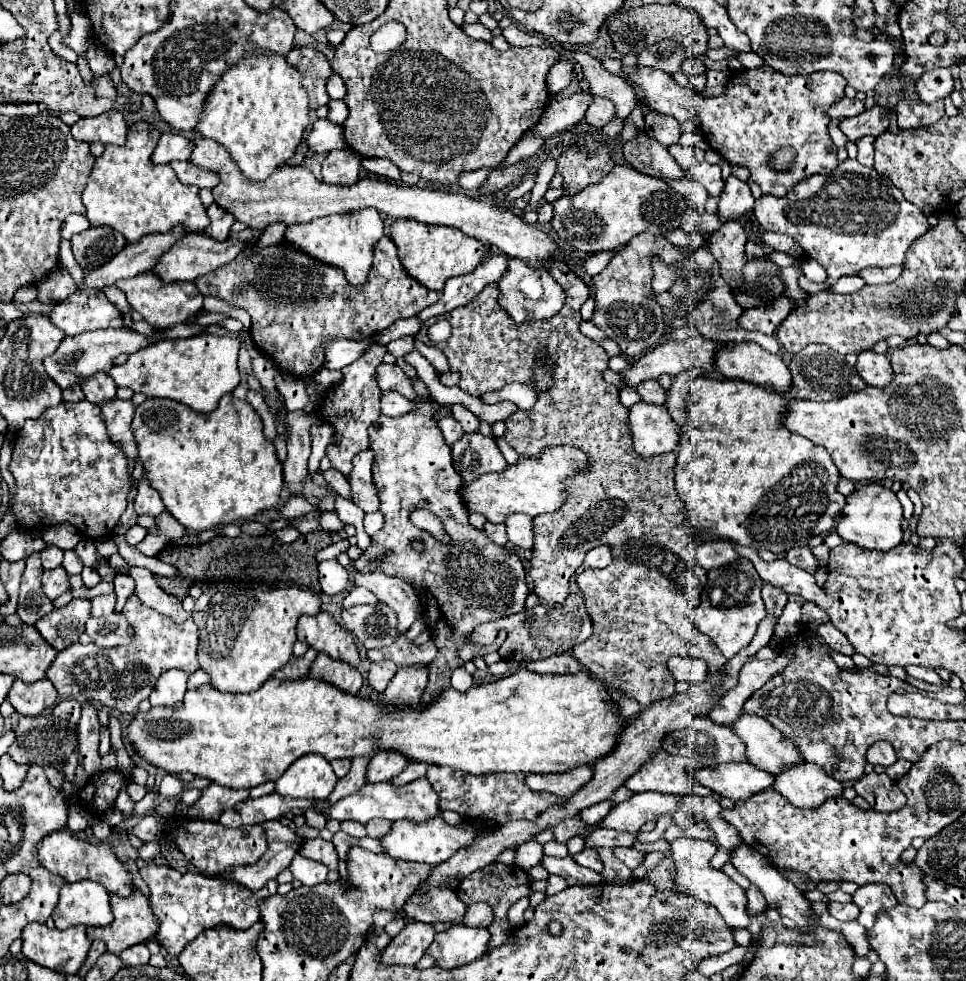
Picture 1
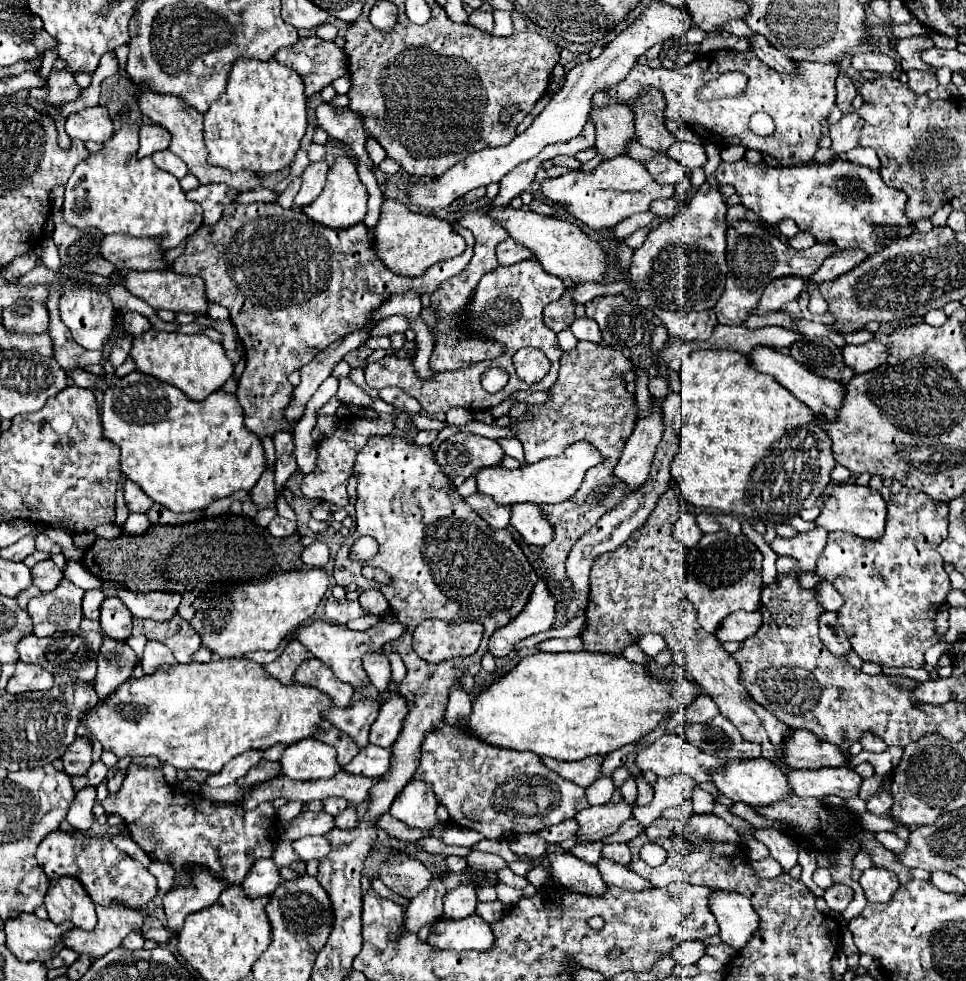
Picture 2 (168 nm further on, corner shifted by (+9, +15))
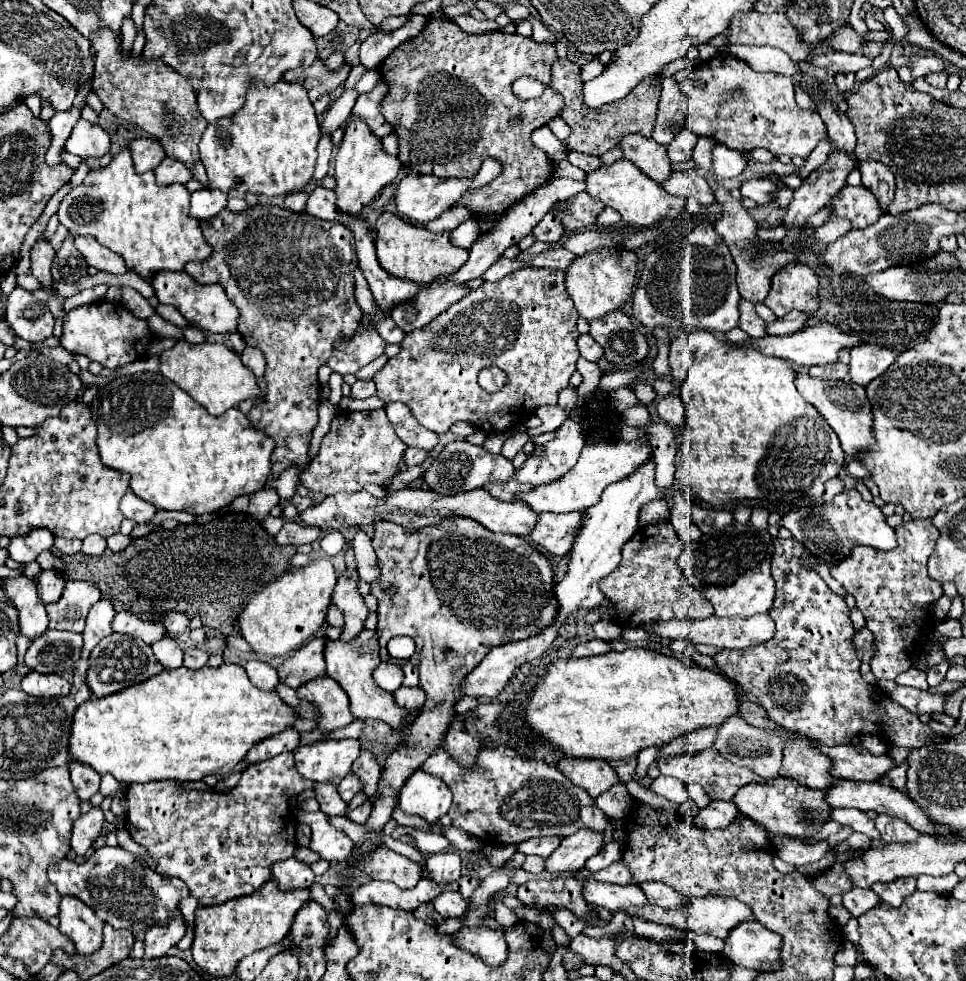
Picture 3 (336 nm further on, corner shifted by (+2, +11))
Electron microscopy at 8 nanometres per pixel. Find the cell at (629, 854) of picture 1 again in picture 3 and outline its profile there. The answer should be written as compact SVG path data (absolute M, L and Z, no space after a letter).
M618 860L616 864L610 864L608 868L600 870L600 872L588 872L588 870L580 870L580 876L584 878L594 878L600 882L612 882L612 884L630 884L632 882L632 874L628 870L628 864L624 860Z

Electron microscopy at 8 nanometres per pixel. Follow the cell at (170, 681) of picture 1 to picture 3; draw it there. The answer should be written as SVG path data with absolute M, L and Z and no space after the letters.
M162 638L162 640L152 644L152 650L154 650L156 660L164 668L180 668L182 666L182 648L180 648L180 644L176 640Z

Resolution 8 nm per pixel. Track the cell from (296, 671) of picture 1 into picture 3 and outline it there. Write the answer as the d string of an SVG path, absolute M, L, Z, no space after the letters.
M314 638L298 648L278 666L278 678L290 688L298 688L318 676L326 674L324 664L324 638Z

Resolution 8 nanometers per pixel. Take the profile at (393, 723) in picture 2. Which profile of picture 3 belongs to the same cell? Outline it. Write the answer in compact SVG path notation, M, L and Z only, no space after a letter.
M400 686L392 696L394 696L396 704L400 708L404 708L408 714L416 712L424 704L424 698L426 698L422 688L406 688L406 686Z

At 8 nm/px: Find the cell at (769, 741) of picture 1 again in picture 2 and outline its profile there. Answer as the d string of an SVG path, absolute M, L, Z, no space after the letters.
M791 730L789 740L785 742L785 764L791 768L835 768L835 766L847 766L849 754L841 752L835 744L821 742L817 736L813 736L809 730Z

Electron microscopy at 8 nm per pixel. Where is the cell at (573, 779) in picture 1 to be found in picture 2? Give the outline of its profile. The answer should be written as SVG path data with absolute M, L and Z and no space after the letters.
M589 756L589 758L577 760L577 762L557 762L553 758L543 758L543 764L551 770L559 772L563 778L575 782L577 786L589 788L601 776L603 756Z

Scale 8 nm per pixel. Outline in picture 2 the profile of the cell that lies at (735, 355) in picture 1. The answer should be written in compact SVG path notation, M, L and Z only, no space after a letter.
M757 348L753 354L747 354L747 358L751 360L753 368L777 378L779 384L783 384L793 396L797 396L801 402L805 402L813 410L815 416L821 416L827 422L837 420L837 412L841 408L841 400L843 400L843 394L845 394L843 382L839 382L839 380L823 380L821 376L809 372L805 366L797 364L789 354L783 354L783 352L777 352L777 350Z

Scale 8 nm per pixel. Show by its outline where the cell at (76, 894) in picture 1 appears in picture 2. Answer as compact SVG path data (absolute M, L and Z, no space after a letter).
M69 876L51 880L45 896L45 908L49 912L49 920L55 924L69 920L81 930L93 930L97 924L93 900L89 900L89 894L79 880Z

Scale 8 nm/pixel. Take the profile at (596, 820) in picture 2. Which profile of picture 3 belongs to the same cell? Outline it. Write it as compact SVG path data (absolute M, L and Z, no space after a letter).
M580 828L576 834L562 840L562 844L554 850L546 860L548 872L578 872L584 868L584 862L598 854L604 844L604 832L596 832L592 828Z

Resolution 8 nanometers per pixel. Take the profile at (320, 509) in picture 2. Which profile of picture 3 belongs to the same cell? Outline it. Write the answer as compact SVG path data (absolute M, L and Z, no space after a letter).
M412 488L396 490L384 498L376 498L376 496L368 494L366 490L354 492L354 494L340 492L340 494L324 498L320 504L304 510L300 516L308 526L318 526L322 530L342 530L348 526L372 524L378 520L388 520L388 522L400 524L408 530L422 530L426 526L438 524L446 516L468 516L492 532L508 532L508 534L516 534L522 538L526 538L530 534L532 524L536 522L536 512L532 512L528 508L528 504L518 502L518 500L504 502L504 500L490 496L484 490L470 490L470 492L446 496L446 494L432 492L432 490L412 490Z

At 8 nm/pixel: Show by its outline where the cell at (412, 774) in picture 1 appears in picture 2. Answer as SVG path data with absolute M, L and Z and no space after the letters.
M367 744L367 748L361 750L353 762L343 766L343 770L367 778L379 778L389 770L389 760L391 748L377 748L375 744Z

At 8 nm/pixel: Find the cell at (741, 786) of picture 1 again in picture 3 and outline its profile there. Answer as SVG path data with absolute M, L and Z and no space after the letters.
M776 776L766 782L746 784L736 792L732 802L738 806L740 814L748 816L774 836L812 838L816 832L820 832L820 826L830 820L830 806L824 802L824 792L812 790L784 776Z

